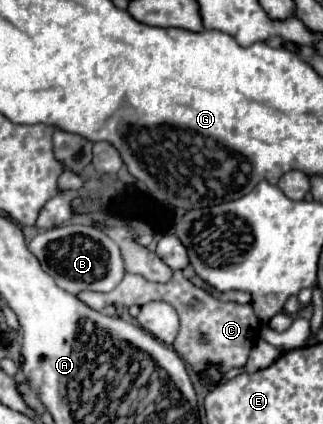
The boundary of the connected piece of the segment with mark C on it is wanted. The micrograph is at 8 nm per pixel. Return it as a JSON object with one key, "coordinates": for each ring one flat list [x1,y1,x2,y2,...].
{"coordinates":[[175,270,173,278,165,284,155,284,155,282,147,282,145,278,139,278,135,274,125,274,121,284,113,292,107,292,107,294,83,292,83,294,79,294,79,298,93,310,103,310,109,304,125,306,125,308,129,308,133,304,143,306,153,300,163,300,163,302,171,304,177,310,179,322,181,322,179,336,173,342,173,348,191,366,191,370,199,376,201,384,205,384,205,386,211,384,209,376,203,376,209,366,217,366,221,374,225,374,231,368,245,366,249,350,255,344,255,340,259,336,259,326,261,326,251,304,221,302,221,300,213,298,207,290,191,284,183,276,181,270]]}

